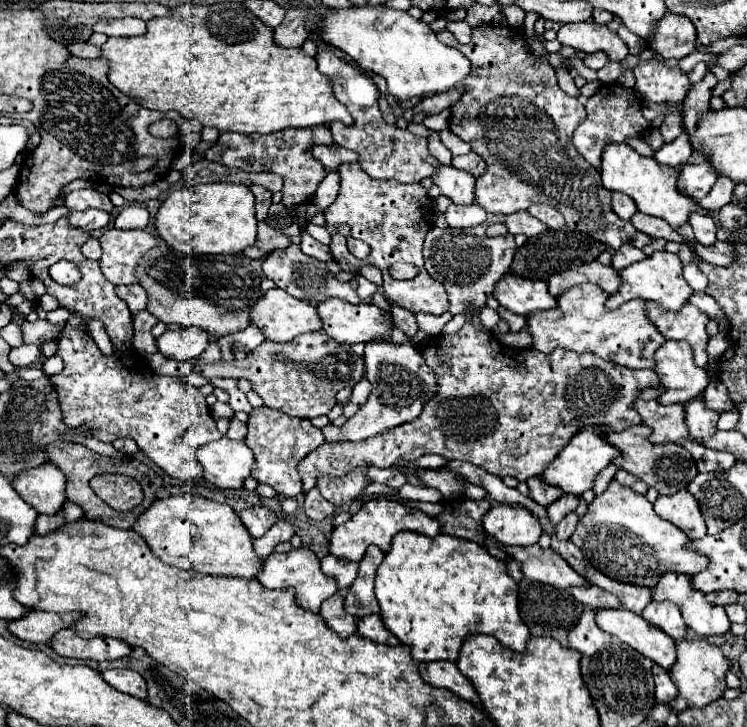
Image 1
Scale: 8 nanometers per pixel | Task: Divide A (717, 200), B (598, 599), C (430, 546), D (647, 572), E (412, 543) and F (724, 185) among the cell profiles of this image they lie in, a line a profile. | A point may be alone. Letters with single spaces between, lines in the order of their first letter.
A F
B
C E
D

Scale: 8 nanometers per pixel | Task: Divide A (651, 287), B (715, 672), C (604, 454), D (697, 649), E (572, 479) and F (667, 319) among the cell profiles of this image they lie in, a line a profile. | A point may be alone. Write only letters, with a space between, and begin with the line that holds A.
A
B D
C E
F

